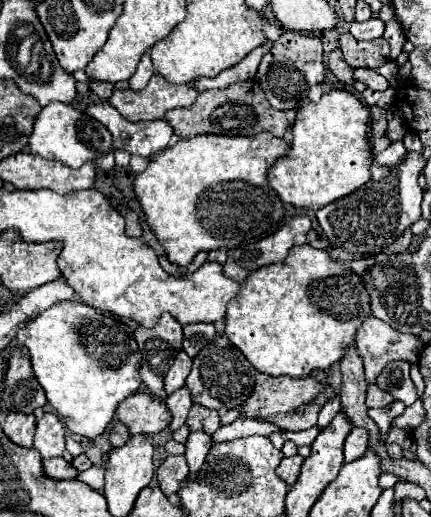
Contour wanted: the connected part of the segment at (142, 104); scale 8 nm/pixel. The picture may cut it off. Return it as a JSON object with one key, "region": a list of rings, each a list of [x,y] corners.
{"region":[[[154,73],[148,85],[140,91],[114,89],[108,99],[110,105],[128,121],[156,121],[164,119],[166,111],[176,107],[190,107],[198,97],[192,83],[172,85],[160,73]]]}

